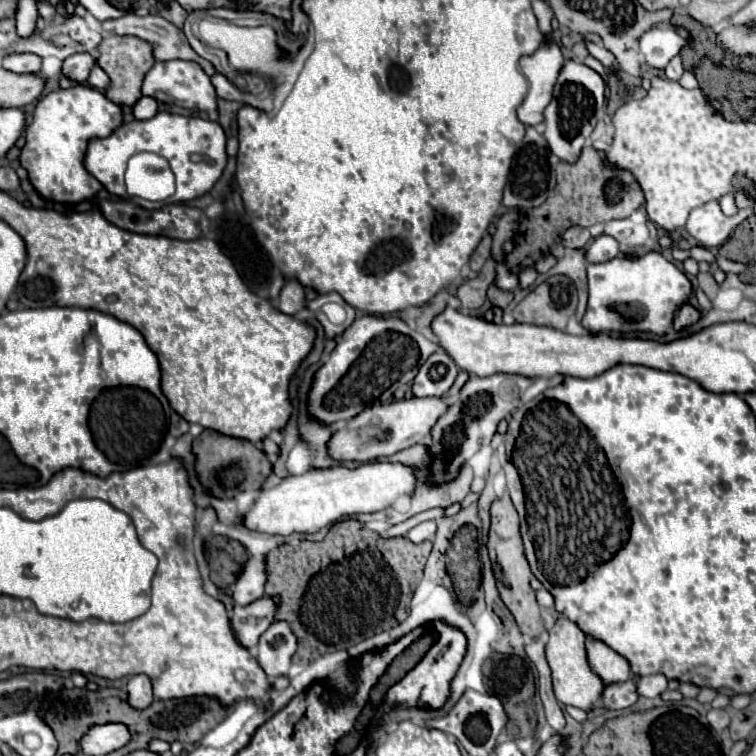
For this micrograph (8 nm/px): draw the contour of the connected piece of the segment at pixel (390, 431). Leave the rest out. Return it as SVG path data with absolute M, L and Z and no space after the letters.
M410 398L392 402L388 406L376 404L368 410L362 410L356 418L352 418L344 428L336 430L332 440L328 442L330 456L336 460L356 460L356 462L372 462L378 458L392 456L398 450L404 450L414 444L424 444L430 440L430 430L436 420L446 412L444 398Z

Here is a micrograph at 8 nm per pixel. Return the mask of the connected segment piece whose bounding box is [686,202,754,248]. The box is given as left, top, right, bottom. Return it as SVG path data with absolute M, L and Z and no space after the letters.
M708 202L692 210L686 230L704 248L720 248L732 234L732 230L754 214L753 208L740 209L739 213L726 216L718 202Z

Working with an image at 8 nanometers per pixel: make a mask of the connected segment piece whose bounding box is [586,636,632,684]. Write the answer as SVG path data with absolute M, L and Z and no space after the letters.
M588 636L586 650L588 650L588 662L592 670L596 670L600 678L604 678L604 684L624 682L632 676L630 662L624 656L620 656L618 652L614 652L610 646L606 646L604 642Z

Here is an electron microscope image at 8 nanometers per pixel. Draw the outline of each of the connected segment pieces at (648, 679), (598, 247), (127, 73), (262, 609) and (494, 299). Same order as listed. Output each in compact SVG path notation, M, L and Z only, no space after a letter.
M654 674L654 676L640 676L638 682L638 694L646 698L656 698L668 688L668 678L664 674Z
M598 236L586 252L588 262L608 262L618 256L618 242L612 236Z
M108 36L102 40L102 44L98 46L98 64L100 68L110 76L112 84L106 90L106 96L116 102L116 104L136 104L136 100L142 96L140 86L144 80L144 74L154 66L154 58L152 58L152 46L148 46L148 42L140 40L140 38L132 38L132 36Z
M260 598L252 602L252 606L234 606L230 626L236 636L236 640L244 648L252 648L258 644L260 636L268 630L268 624L272 624L272 610L276 610L278 598Z
M492 286L492 288L488 290L488 300L490 300L494 306L498 306L498 308L506 308L506 306L510 304L512 296L510 296L510 292L502 292L500 288Z

